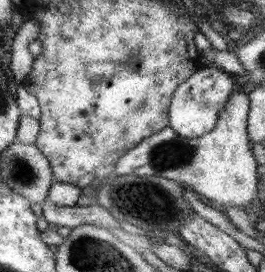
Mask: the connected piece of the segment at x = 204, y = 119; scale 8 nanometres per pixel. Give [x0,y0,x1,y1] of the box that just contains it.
[168,66,236,139]

